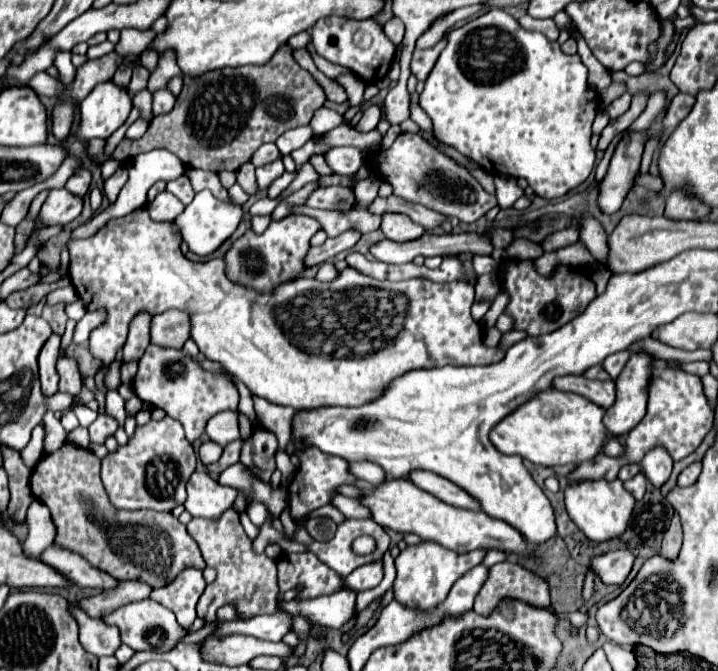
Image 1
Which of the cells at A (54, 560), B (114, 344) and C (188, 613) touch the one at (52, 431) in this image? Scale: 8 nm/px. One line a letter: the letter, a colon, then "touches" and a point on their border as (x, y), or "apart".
A: apart
B: apart
C: apart

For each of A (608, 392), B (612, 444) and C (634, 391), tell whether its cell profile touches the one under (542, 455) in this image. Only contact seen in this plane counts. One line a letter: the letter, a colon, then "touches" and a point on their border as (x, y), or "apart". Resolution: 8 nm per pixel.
A: touches (580, 395)
B: touches (603, 442)
C: touches (603, 423)

